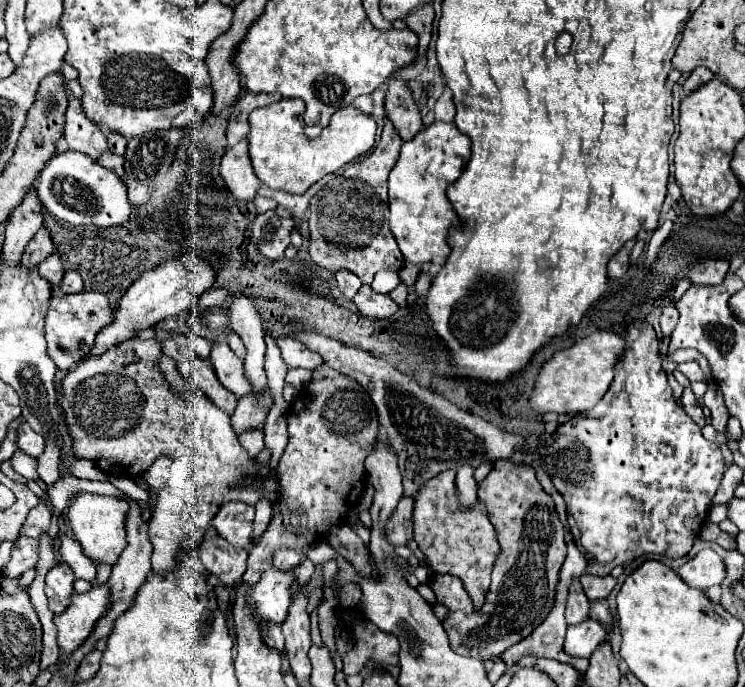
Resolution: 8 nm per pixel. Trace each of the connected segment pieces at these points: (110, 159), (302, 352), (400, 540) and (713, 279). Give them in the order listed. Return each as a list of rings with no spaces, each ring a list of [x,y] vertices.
[[[103,152],[103,154],[97,158],[97,164],[105,166],[105,168],[109,168],[109,170],[115,170],[115,172],[119,172],[119,174],[121,174],[121,170],[123,170],[123,158],[117,156],[117,154],[113,154],[113,152]]]
[[[277,338],[277,346],[281,348],[281,356],[289,368],[307,368],[315,370],[323,364],[321,354],[309,350],[295,338]]]
[[[403,496],[403,500],[393,510],[393,516],[389,516],[389,524],[385,524],[385,536],[395,546],[405,546],[407,540],[413,538],[413,498]]]
[[[703,260],[695,264],[687,278],[691,278],[693,284],[719,284],[729,270],[729,260]]]

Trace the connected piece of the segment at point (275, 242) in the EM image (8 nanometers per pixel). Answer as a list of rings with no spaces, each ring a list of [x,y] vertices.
[[[265,212],[253,222],[253,240],[263,256],[279,260],[289,246],[289,234],[299,229],[293,218],[283,218],[277,212]]]

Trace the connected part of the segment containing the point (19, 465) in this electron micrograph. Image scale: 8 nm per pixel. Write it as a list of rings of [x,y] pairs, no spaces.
[[[15,450],[15,454],[11,456],[11,466],[13,466],[21,476],[25,476],[25,478],[29,478],[29,480],[39,480],[39,476],[37,476],[37,466],[35,466],[35,462],[31,460],[31,456],[27,456],[25,452]]]

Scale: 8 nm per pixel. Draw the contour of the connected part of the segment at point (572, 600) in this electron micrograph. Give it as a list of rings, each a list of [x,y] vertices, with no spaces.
[[[573,580],[573,584],[569,584],[565,618],[567,618],[567,624],[579,624],[589,618],[589,600],[587,600],[579,580]]]

